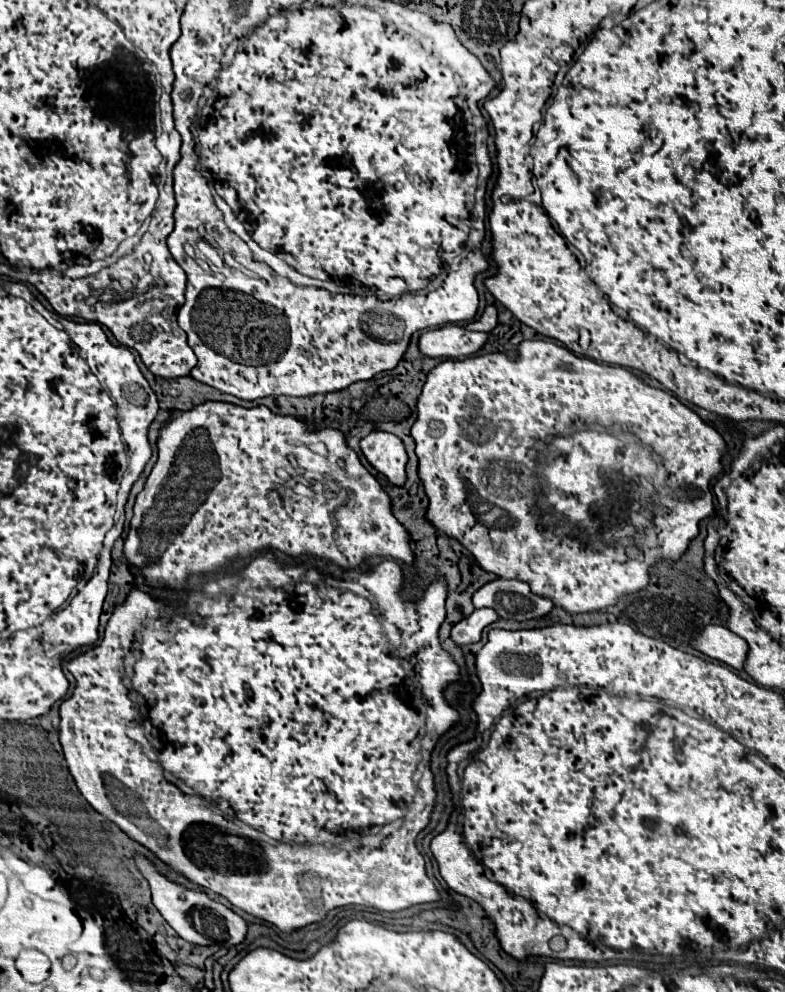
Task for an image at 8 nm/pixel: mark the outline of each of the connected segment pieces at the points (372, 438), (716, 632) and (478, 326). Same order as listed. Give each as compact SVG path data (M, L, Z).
M371 432L359 442L361 454L367 458L367 462L381 472L389 484L403 486L405 476L405 464L407 464L407 452L401 440L389 432Z
M707 624L701 628L699 634L695 634L689 640L689 646L703 652L705 656L719 660L721 664L743 670L743 660L747 656L747 644L733 632L729 632L725 626L713 626Z
M487 306L481 320L473 320L467 324L469 330L477 330L477 332L491 332L495 326L497 326L497 308L495 306Z

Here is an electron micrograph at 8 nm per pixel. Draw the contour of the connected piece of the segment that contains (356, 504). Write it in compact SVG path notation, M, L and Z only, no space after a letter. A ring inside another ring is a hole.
M205 402L205 404L201 404L201 406L195 406L193 410L189 410L189 412L181 412L175 420L171 420L171 424L167 424L165 428L161 428L161 436L159 436L159 442L157 442L157 448L159 448L159 460L155 462L155 466L153 466L153 470L151 470L151 474L149 474L149 478L147 478L147 482L145 482L145 488L139 492L139 496L137 496L137 500L135 500L134 508L133 508L133 520L131 520L131 530L129 530L129 536L127 536L127 540L125 540L125 556L127 556L127 560L129 562L133 562L139 570L143 570L143 574L145 574L145 578L149 580L149 582L153 582L153 584L167 584L167 586L171 586L171 588L177 588L177 590L181 590L183 588L183 584L185 584L185 580L187 580L187 576L189 574L207 574L207 572L213 572L213 570L217 570L217 568L221 568L221 566L225 566L231 558L235 558L235 556L247 556L247 554L251 554L251 552L255 552L255 550L279 550L285 554L289 554L289 556L303 556L303 554L311 554L311 556L315 556L315 558L325 558L325 560L331 560L331 562L335 562L335 564L339 564L341 568L345 568L345 570L351 570L351 568L355 568L355 566L359 566L363 560L367 560L367 558L373 558L373 556L379 556L379 558L387 558L387 556L383 556L385 552L381 552L381 546L385 546L383 544L383 540L387 540L387 550L389 550L389 532L393 534L393 524L399 524L397 522L397 518L395 516L391 516L389 514L389 500L387 498L379 498L379 496L387 496L385 494L385 490L381 488L381 484L361 466L361 462L359 462L359 458L357 458L357 454L351 450L351 448L345 448L345 438L341 436L341 432L337 432L337 430L331 430L331 428L325 428L325 430L319 430L319 434L309 434L309 430L305 428L305 424L301 424L301 420L297 420L297 418L293 418L293 416L279 416L279 414L273 414L269 408L265 408L265 406L255 406L255 408L241 408L241 406L235 406L235 404L227 404L227 402ZM292 464L299 464L303 470L305 470L305 476L309 480L314 480L315 483L323 483L323 482L335 482L335 484L339 484L343 490L347 490L347 498L343 500L343 502L339 502L337 498L305 498L305 496L297 496L292 491L287 491L284 495L280 495L277 490L273 490L275 483L278 482L277 470L281 467L285 467L288 469L288 473L293 474L290 469L292 469Z

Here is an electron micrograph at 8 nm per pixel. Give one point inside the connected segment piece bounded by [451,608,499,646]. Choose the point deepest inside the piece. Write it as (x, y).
(468, 631)

